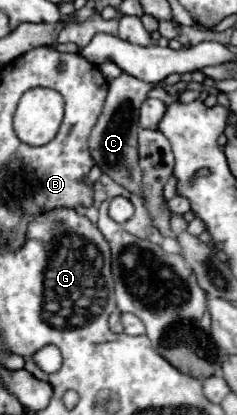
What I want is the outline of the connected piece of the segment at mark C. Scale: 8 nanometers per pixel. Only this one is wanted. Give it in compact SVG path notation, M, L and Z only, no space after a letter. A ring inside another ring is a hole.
M122 73L118 79L110 81L104 111L88 137L90 157L102 173L110 175L110 179L138 197L142 197L142 169L138 169L138 113L150 89L150 83L144 83L128 73Z

